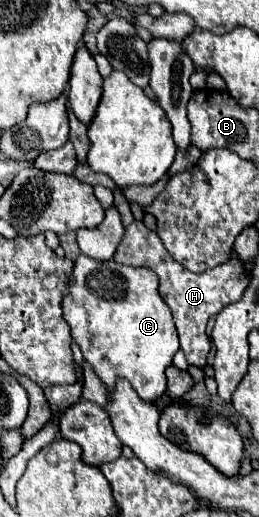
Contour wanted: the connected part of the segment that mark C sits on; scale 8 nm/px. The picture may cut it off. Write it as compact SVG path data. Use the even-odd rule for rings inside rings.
M79 256L75 260L75 280L69 286L69 294L63 302L63 316L71 328L73 340L79 344L85 360L95 368L97 376L105 386L113 386L113 380L119 376L127 378L133 390L147 402L165 394L167 378L165 368L173 362L175 352L179 350L177 328L169 306L159 294L159 278L149 268L133 268L117 264L115 260L93 260L91 256Z

